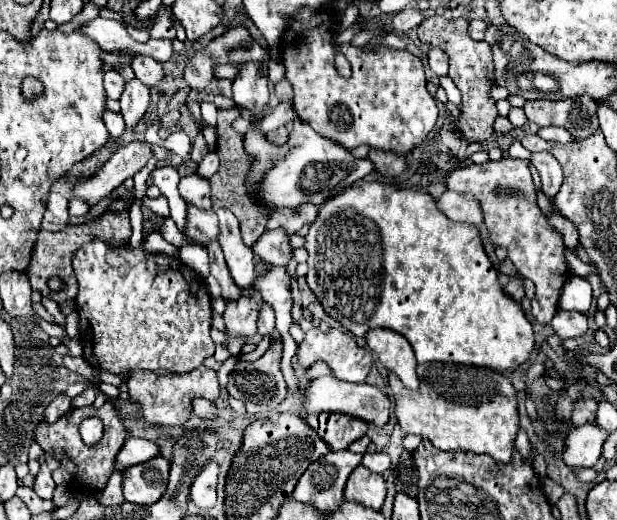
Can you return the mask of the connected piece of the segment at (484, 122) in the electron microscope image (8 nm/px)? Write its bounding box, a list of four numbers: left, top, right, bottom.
[417,16,499,142]

